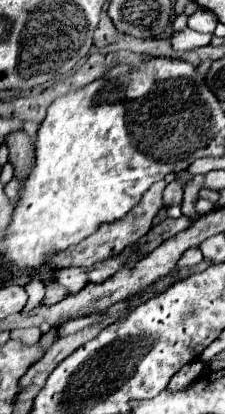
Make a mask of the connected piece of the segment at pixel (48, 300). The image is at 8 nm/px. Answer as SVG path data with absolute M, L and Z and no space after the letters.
M48 284L46 286L46 296L44 296L44 300L42 300L42 304L56 304L56 302L60 302L62 298L64 298L64 294L66 294L66 290L60 286L60 284Z

